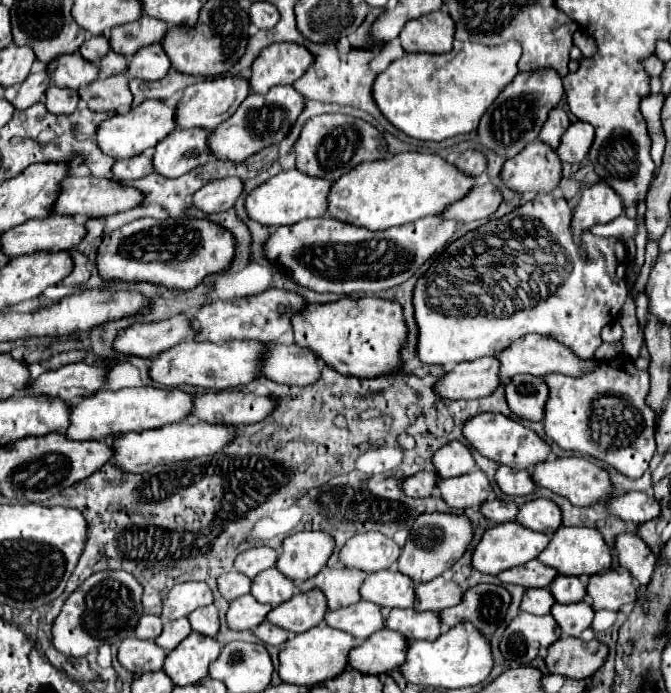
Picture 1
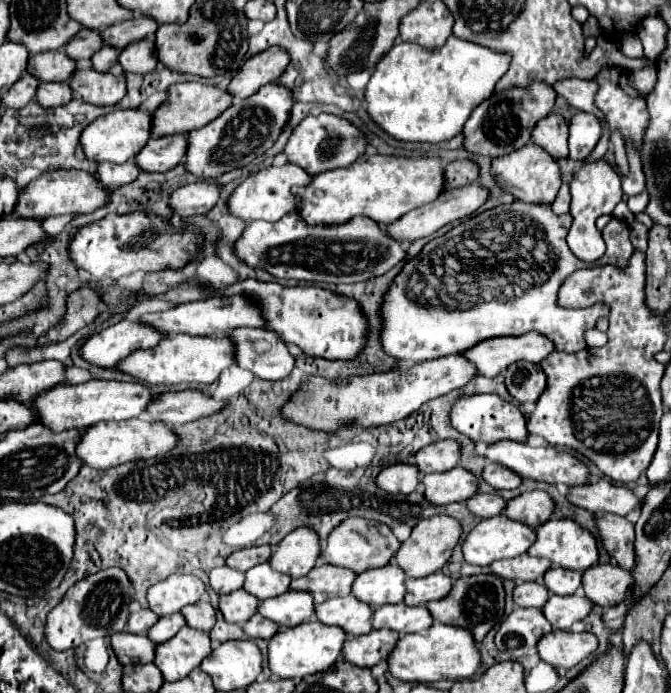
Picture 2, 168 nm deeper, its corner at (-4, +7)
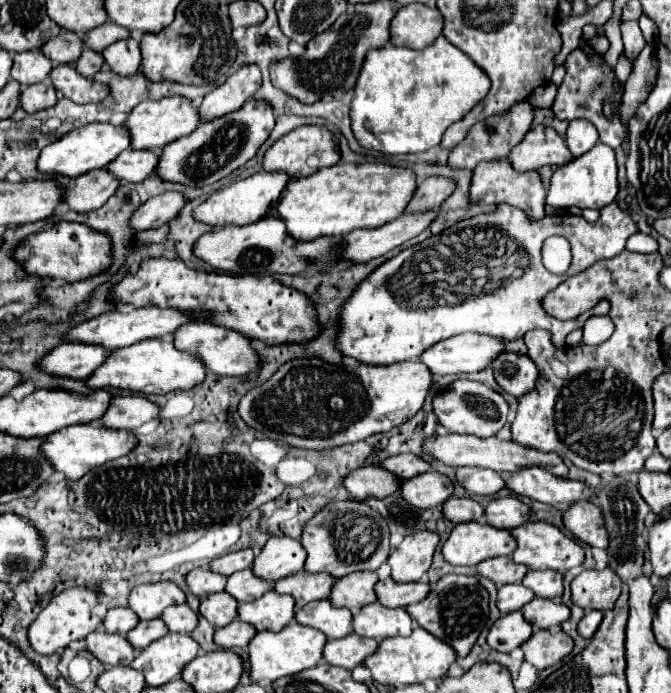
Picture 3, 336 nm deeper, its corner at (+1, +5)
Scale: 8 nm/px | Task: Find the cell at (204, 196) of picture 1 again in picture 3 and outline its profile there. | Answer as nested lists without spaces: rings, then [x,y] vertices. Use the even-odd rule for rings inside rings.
[[[164,192],[156,198],[150,198],[144,202],[132,216],[130,224],[136,230],[148,230],[148,228],[160,228],[168,224],[172,218],[180,214],[180,210],[186,206],[188,198],[180,192]]]

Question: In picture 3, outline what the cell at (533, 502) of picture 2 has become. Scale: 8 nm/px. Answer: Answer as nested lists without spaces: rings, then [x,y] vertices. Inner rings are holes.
[[[518,498],[490,500],[484,510],[486,510],[484,516],[486,516],[488,524],[492,524],[496,528],[506,528],[506,530],[522,526],[524,522],[528,522],[528,518],[532,514],[530,506],[526,506]]]

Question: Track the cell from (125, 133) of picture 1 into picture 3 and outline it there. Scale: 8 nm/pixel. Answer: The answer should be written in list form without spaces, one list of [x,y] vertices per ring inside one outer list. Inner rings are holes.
[[[92,122],[84,128],[76,128],[76,130],[68,132],[58,142],[48,144],[38,158],[38,168],[42,172],[56,172],[56,174],[76,178],[90,170],[108,166],[108,162],[112,162],[126,148],[130,148],[130,132],[126,130],[124,124],[112,126],[108,122]]]

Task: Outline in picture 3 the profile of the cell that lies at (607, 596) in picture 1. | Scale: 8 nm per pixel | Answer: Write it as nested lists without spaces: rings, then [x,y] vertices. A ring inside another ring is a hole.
[[[584,570],[580,572],[572,584],[572,600],[584,610],[612,610],[616,604],[622,582],[612,574],[612,570]]]

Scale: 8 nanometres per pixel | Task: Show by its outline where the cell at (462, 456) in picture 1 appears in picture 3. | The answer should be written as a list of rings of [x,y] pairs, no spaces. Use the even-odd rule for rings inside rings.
[[[398,454],[398,456],[390,456],[388,460],[380,462],[382,468],[394,472],[398,478],[402,480],[408,480],[408,478],[414,478],[418,474],[424,474],[430,470],[430,464],[418,456],[418,454]]]

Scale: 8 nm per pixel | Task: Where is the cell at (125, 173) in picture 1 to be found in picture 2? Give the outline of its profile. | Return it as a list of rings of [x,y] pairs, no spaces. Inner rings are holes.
[[[131,160],[125,162],[125,164],[99,164],[97,172],[95,172],[95,178],[103,188],[111,190],[111,188],[133,182],[139,176],[139,172],[141,170]]]

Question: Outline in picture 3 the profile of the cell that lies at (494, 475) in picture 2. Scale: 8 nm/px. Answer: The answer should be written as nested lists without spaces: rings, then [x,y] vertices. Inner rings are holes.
[[[458,468],[456,476],[460,480],[460,484],[478,496],[492,496],[498,490],[504,488],[504,480],[500,478],[500,474],[492,472],[492,470],[484,470],[484,468]]]

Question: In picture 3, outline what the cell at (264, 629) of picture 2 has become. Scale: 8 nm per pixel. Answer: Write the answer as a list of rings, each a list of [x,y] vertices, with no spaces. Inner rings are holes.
[[[234,620],[224,628],[218,628],[214,634],[214,642],[222,648],[234,648],[234,646],[248,646],[248,642],[256,636],[256,630],[252,626],[244,626],[244,622]]]

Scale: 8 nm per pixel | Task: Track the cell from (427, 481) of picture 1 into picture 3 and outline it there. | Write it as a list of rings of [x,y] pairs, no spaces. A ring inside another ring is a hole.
[[[364,466],[356,468],[344,480],[344,486],[356,500],[366,498],[386,498],[400,490],[400,482],[388,474],[388,470],[380,470],[378,466]]]

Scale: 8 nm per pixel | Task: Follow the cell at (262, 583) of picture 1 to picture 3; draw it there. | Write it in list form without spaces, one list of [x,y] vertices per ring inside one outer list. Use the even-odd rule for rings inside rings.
[[[250,568],[232,574],[228,578],[228,584],[226,584],[226,592],[232,594],[240,604],[252,602],[252,600],[260,598],[260,594],[266,594],[272,588],[274,588],[274,582],[252,576]]]

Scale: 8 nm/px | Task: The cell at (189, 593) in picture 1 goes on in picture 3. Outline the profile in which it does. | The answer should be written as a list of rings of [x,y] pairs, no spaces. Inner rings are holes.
[[[156,582],[156,584],[140,584],[130,594],[130,608],[140,616],[140,620],[158,618],[164,608],[172,604],[184,604],[186,594],[174,582]]]

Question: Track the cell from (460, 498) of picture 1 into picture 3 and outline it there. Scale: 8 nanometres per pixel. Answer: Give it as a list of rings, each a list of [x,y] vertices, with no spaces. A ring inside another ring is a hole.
[[[424,472],[402,482],[404,500],[416,508],[442,506],[454,494],[454,484],[448,476],[438,472]]]

